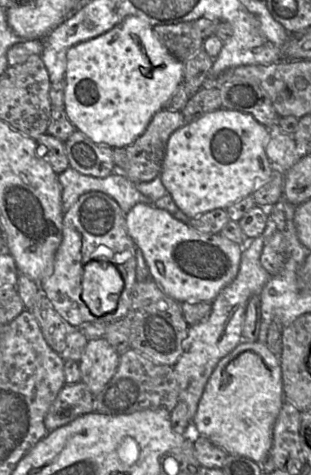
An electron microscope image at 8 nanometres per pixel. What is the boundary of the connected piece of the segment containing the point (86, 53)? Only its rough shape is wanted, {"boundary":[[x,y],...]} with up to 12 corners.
{"boundary":[[128,16],[68,50],[64,109],[125,148],[184,62]]}

